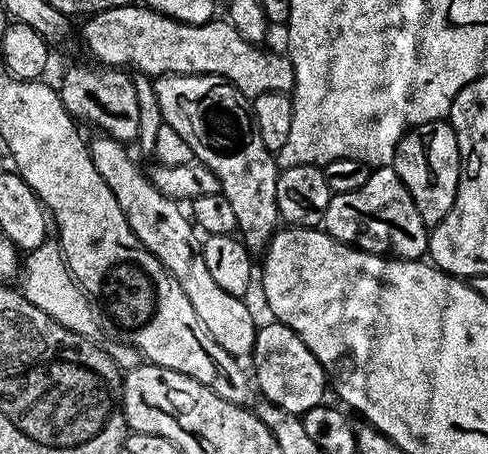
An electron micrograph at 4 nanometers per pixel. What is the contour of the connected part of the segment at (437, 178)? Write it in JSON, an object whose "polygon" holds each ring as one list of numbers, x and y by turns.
{"polygon":[[438,119,411,128,397,145,393,166,405,189,409,189,409,197,413,197,413,205,417,205,417,213,421,213,421,221,425,221,427,228,445,221,449,209,453,209,453,201,457,201,459,184,459,146,450,122]]}

